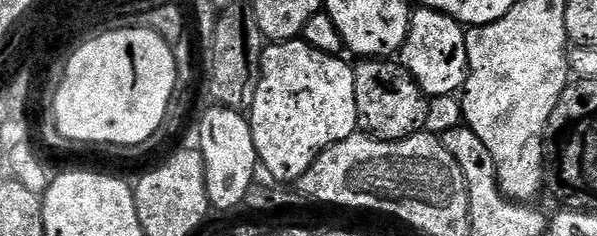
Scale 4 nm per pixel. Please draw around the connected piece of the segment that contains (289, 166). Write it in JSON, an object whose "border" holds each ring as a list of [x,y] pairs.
{"border":[[[301,39],[270,43],[263,48],[262,70],[248,120],[261,168],[267,169],[278,180],[275,182],[297,183],[325,149],[348,139],[358,129],[354,71],[342,59],[333,53],[316,51]]]}

